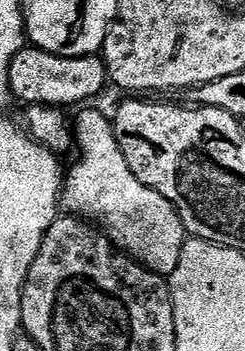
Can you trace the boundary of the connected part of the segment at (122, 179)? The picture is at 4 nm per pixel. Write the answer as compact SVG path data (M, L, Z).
M81 108L81 113L74 117L74 145L77 150L80 148L80 158L69 173L67 170L62 185L63 208L103 227L117 249L136 258L152 272L175 274L186 248L183 219L176 206L134 175L116 137L113 118L100 109L88 108Z

